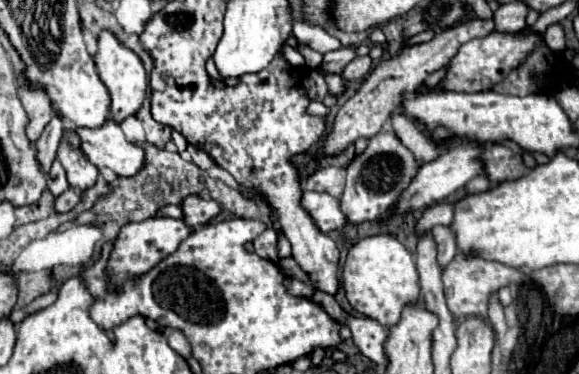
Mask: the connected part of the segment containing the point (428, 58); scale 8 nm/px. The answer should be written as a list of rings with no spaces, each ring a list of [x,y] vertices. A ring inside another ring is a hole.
[[[466,20],[462,24],[456,24],[454,28],[446,28],[442,32],[438,32],[430,42],[426,44],[416,44],[410,48],[404,48],[402,52],[398,52],[396,56],[392,56],[390,60],[382,60],[382,64],[364,80],[364,84],[360,86],[360,90],[338,110],[336,118],[334,118],[334,126],[332,130],[326,134],[320,150],[318,150],[318,158],[324,156],[338,156],[342,154],[350,144],[354,144],[358,138],[372,138],[378,132],[390,132],[392,124],[390,124],[390,114],[394,112],[394,108],[400,104],[402,94],[404,92],[414,92],[420,82],[424,82],[424,78],[436,70],[440,70],[456,52],[462,44],[474,40],[474,38],[484,38],[494,30],[494,22],[492,20]]]

